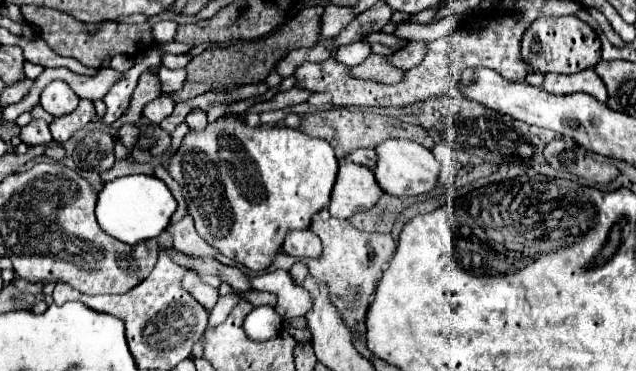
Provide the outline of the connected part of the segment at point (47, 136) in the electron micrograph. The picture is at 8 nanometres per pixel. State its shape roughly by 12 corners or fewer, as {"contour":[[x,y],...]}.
{"contour":[[33,119],[21,129],[29,147],[49,145],[51,131],[43,119]]}

